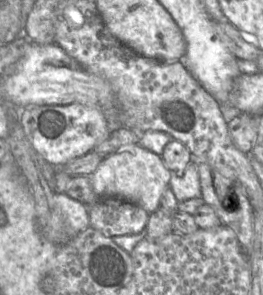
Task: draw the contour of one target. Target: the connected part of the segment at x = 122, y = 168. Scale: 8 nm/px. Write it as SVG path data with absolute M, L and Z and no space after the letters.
M138 144L129 145L107 155L90 175L92 186L99 198L116 197L142 207L149 214L158 209L161 197L171 179L172 172L165 166L162 157Z

